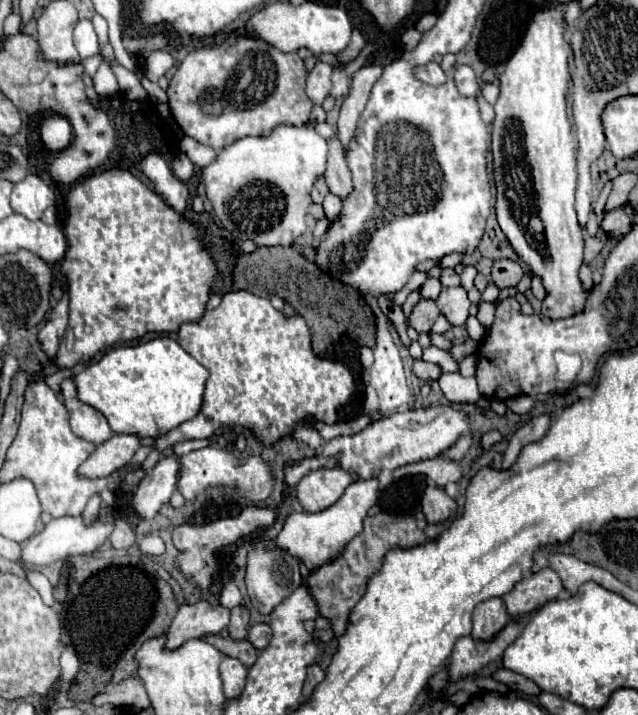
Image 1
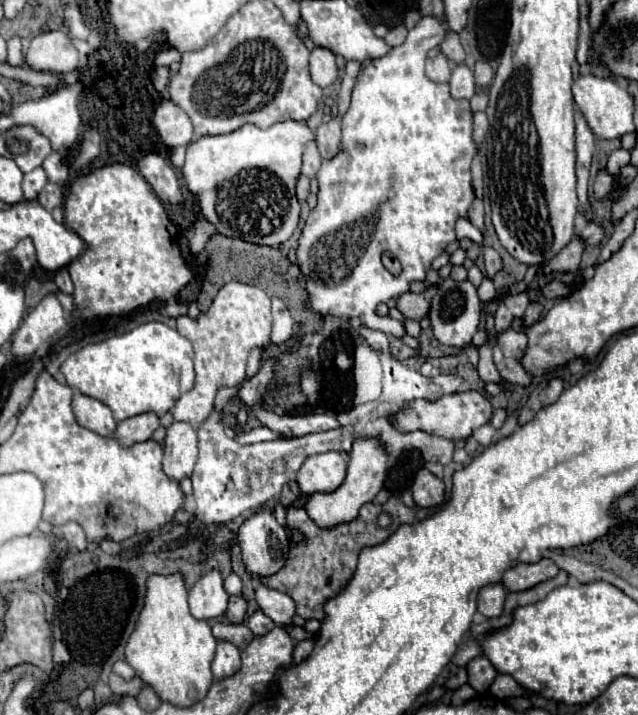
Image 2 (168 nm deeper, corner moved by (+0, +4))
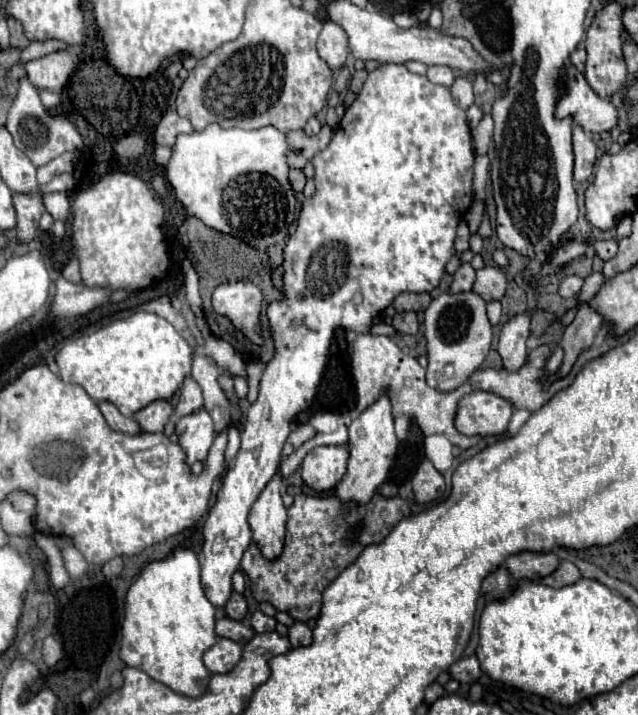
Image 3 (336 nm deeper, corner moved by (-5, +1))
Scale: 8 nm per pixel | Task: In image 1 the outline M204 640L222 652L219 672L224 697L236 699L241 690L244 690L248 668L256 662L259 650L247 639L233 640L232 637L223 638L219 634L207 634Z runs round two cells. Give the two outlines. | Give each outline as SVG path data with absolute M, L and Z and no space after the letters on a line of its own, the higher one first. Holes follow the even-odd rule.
M207 634L204 640L220 650L222 655L237 658L247 668L251 667L258 658L259 650L247 639L233 640L232 637L223 638L219 634Z
M223 655L219 672L224 697L226 699L236 699L240 695L241 690L244 690L248 674L247 666L244 666L237 658Z

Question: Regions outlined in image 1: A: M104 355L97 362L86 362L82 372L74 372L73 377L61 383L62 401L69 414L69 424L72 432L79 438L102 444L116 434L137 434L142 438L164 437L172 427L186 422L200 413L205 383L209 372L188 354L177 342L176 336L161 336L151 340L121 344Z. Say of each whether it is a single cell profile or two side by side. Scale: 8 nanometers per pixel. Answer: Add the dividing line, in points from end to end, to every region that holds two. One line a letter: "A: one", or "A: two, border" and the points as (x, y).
A: two, border (73, 377), (77, 396), (101, 413), (112, 433)

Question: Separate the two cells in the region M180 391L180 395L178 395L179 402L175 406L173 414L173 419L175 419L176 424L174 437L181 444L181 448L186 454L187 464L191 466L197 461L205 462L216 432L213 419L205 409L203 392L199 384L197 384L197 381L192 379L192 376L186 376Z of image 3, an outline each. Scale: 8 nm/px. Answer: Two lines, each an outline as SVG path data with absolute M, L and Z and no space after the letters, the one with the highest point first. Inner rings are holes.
M186 376L183 386L180 388L179 402L174 408L173 419L197 412L201 406L204 406L203 392L199 384L192 376Z
M205 406L175 420L175 424L174 437L186 454L187 464L205 462L216 435L213 419Z

